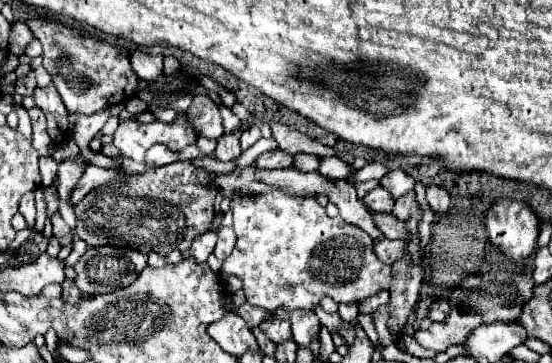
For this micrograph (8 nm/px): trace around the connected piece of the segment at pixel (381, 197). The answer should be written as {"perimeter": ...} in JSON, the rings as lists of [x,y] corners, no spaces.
{"perimeter":[[[376,187],[372,189],[366,197],[364,197],[364,203],[370,211],[374,213],[390,213],[392,207],[394,207],[394,199],[390,197],[390,193],[386,193],[386,189],[382,187]]]}

